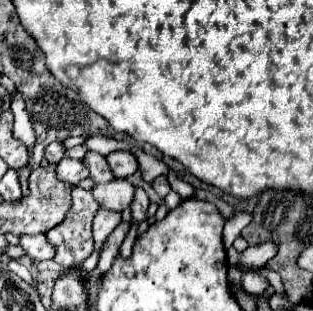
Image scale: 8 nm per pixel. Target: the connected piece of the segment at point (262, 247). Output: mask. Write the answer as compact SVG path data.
M265 242L265 244L259 244L259 246L249 246L247 250L243 250L241 253L237 252L232 246L226 250L226 254L229 265L239 263L249 270L259 270L277 254L277 248L275 248L273 242Z

